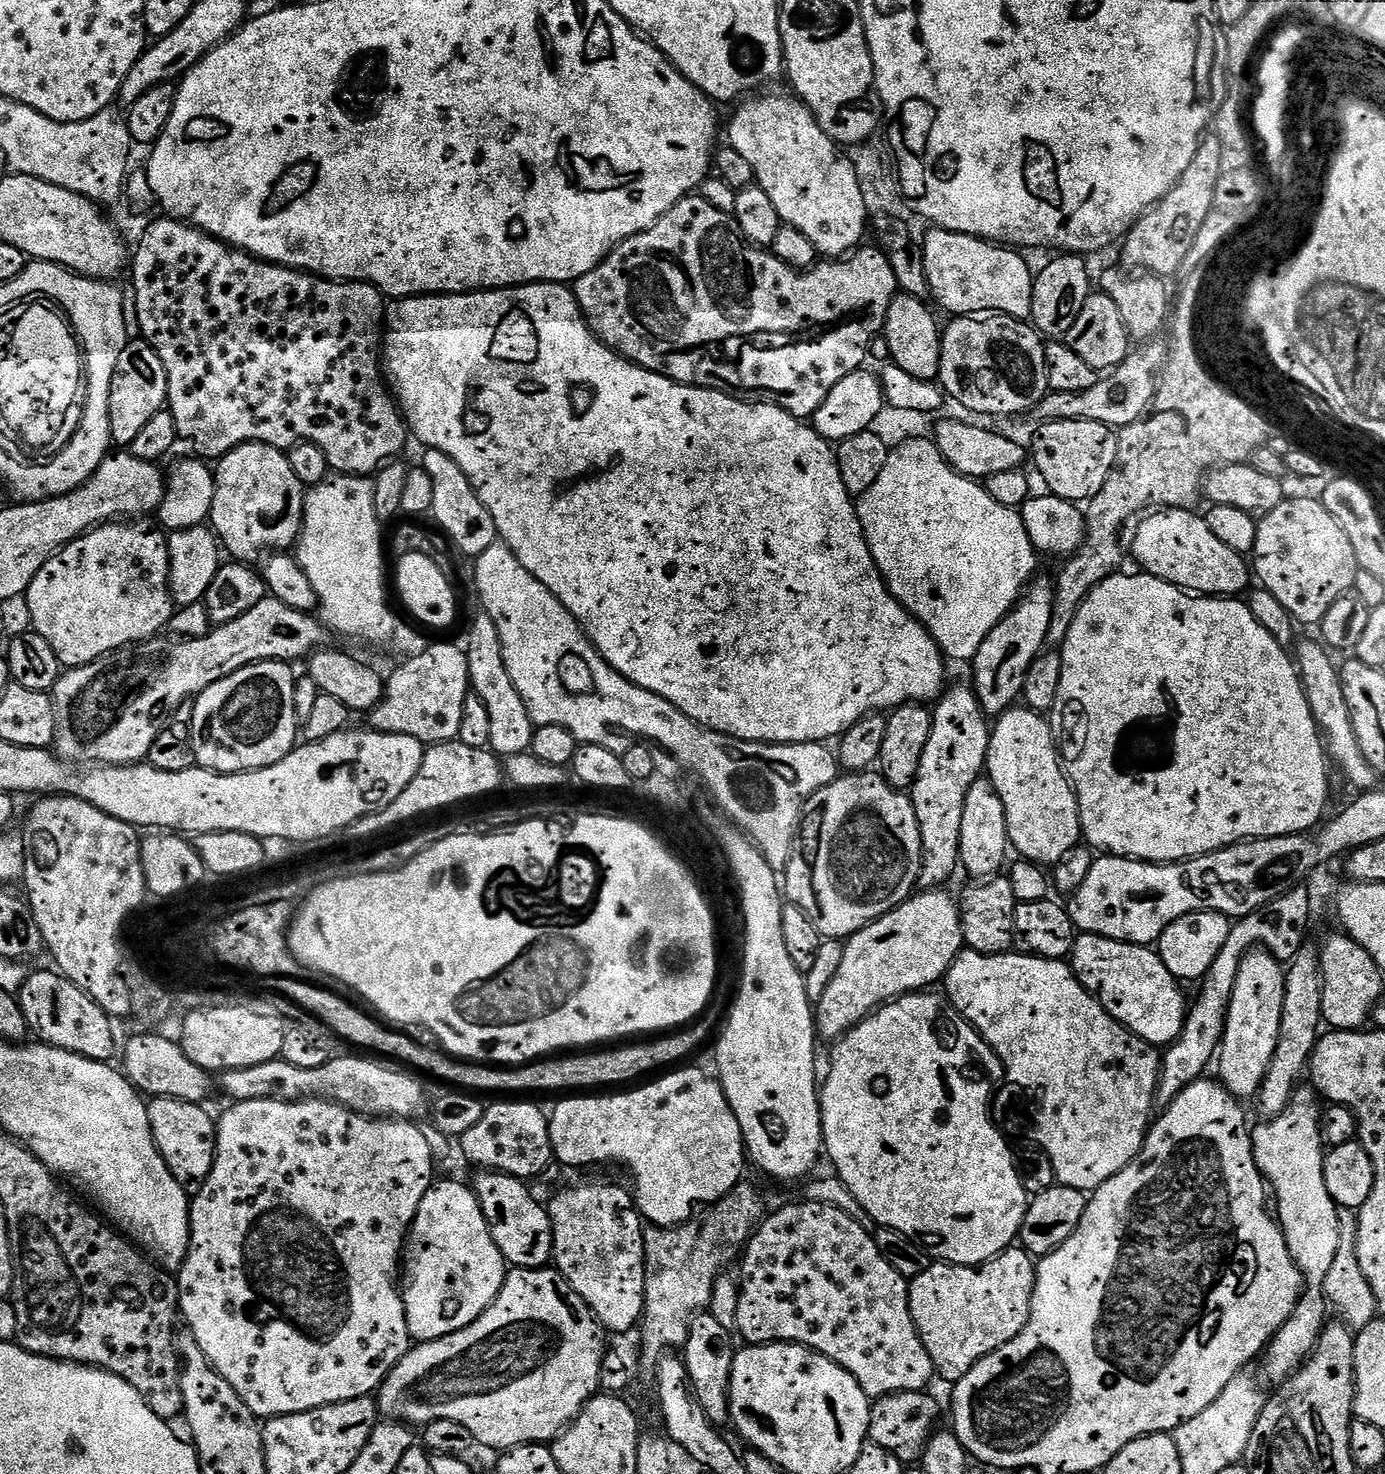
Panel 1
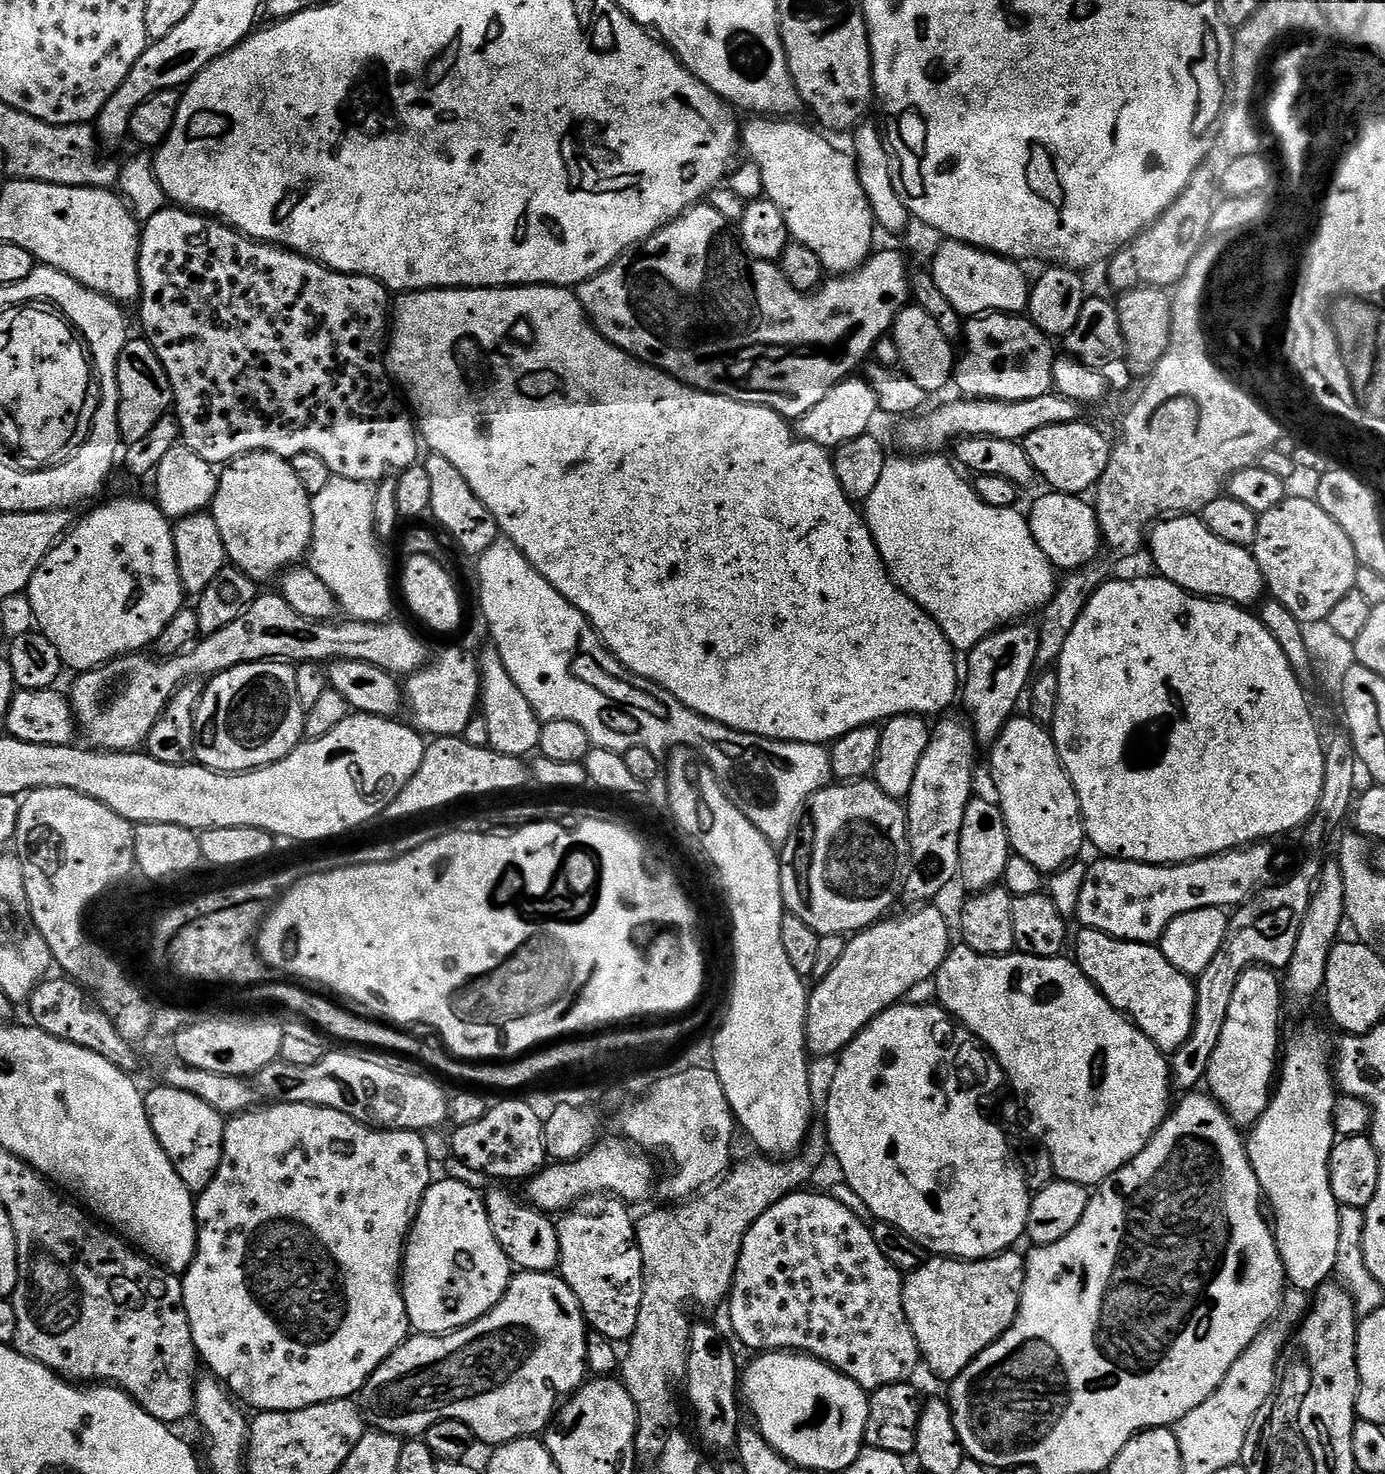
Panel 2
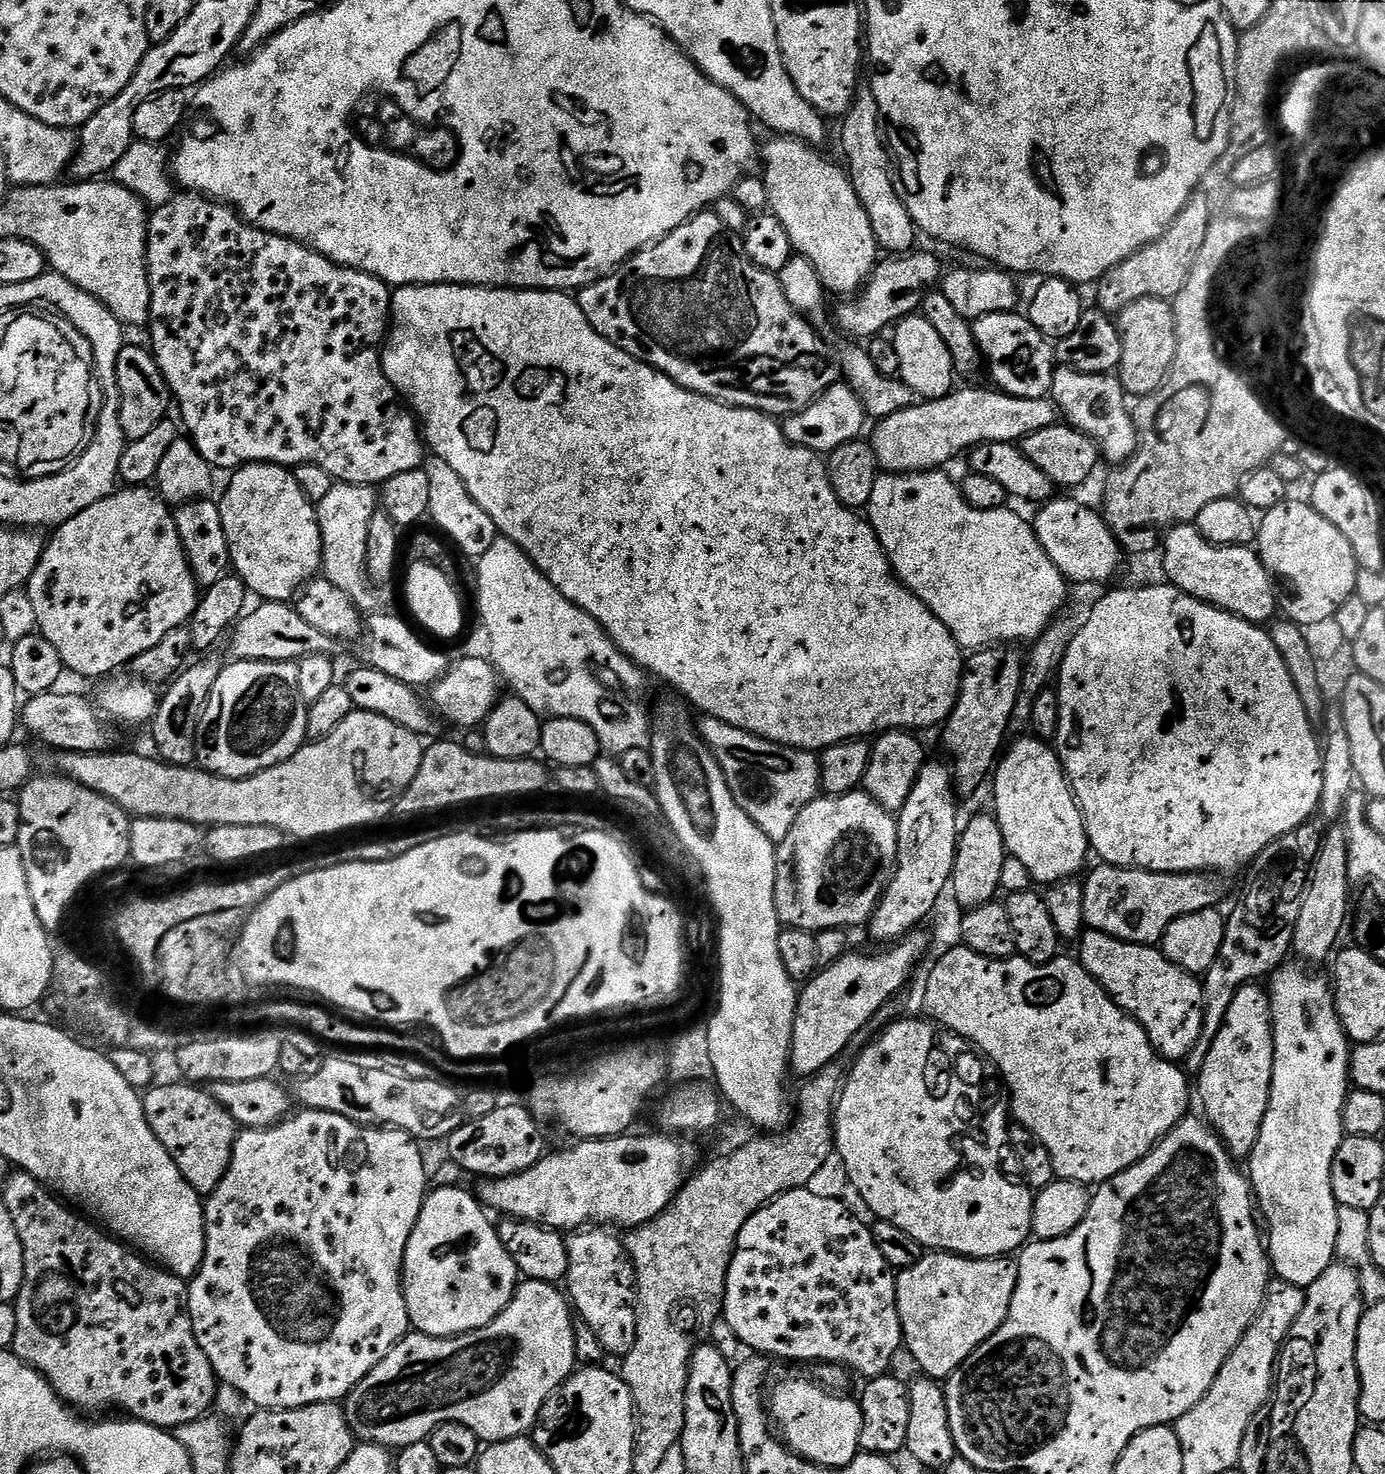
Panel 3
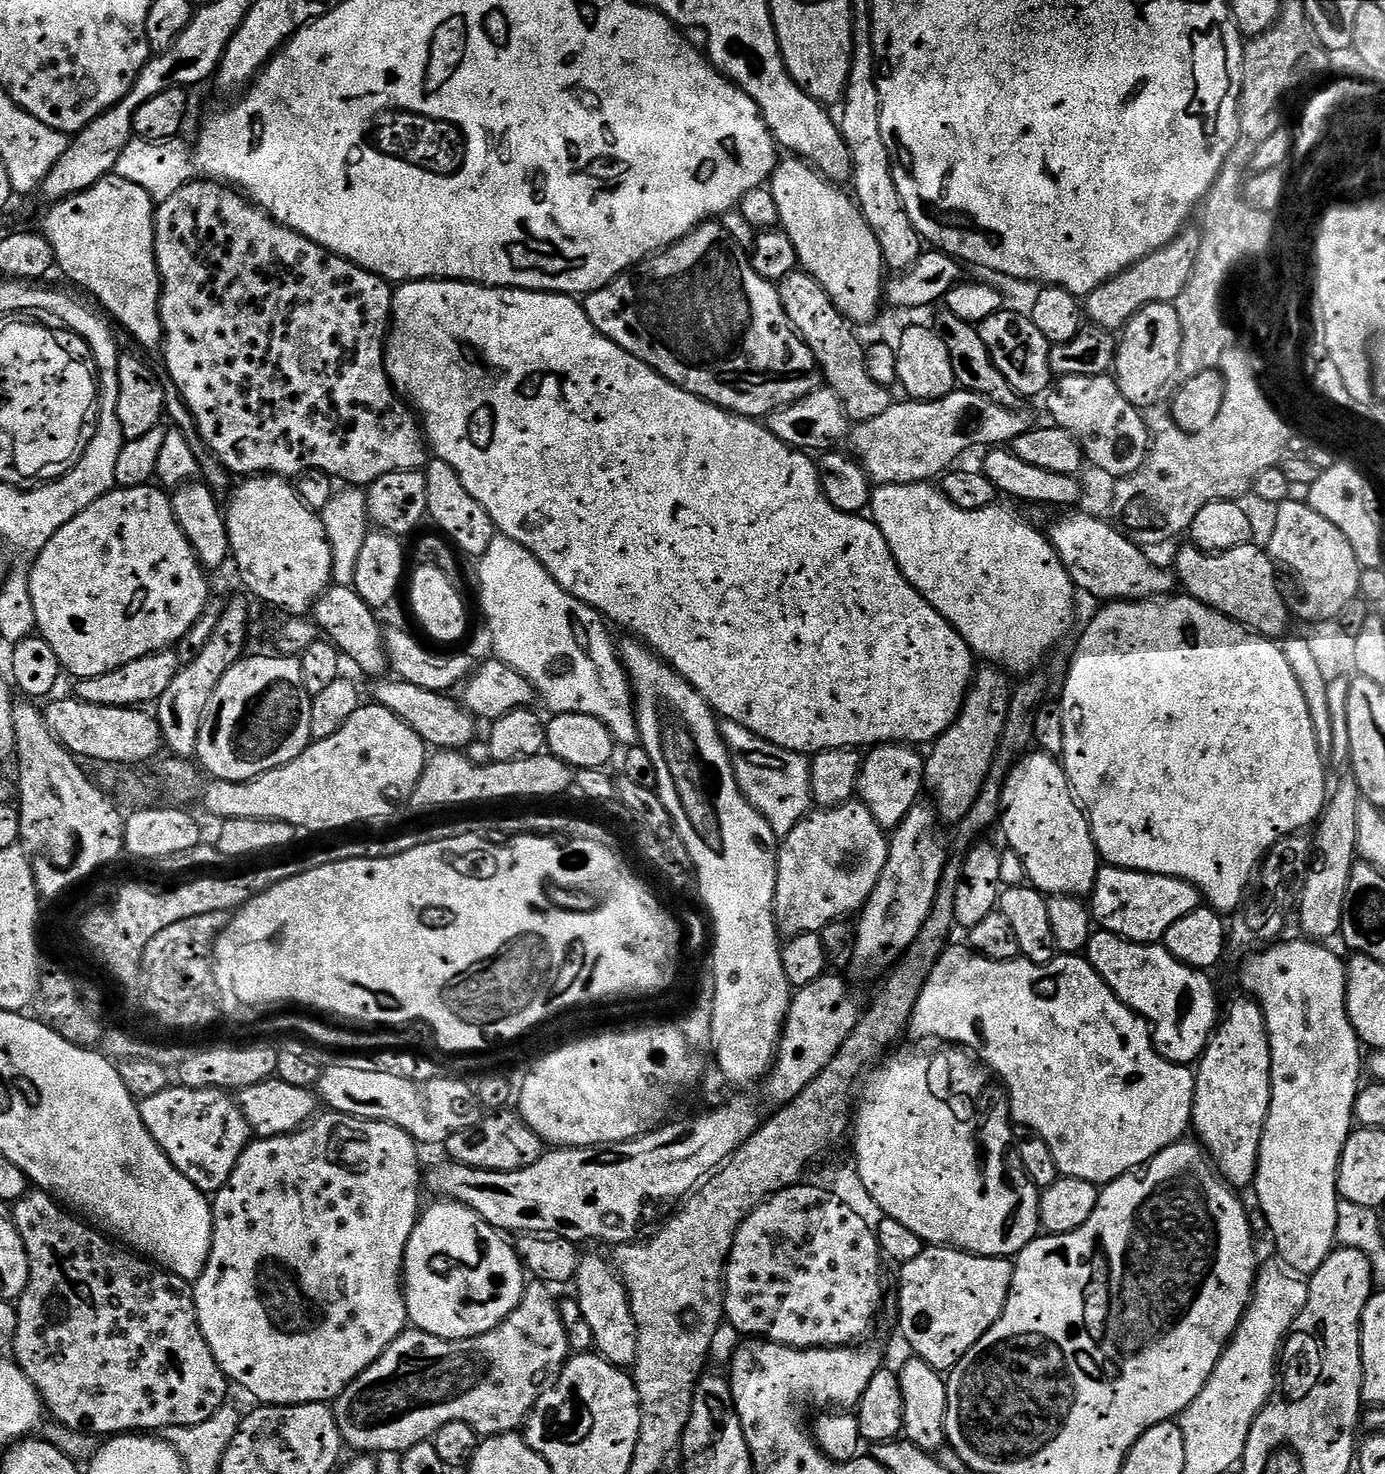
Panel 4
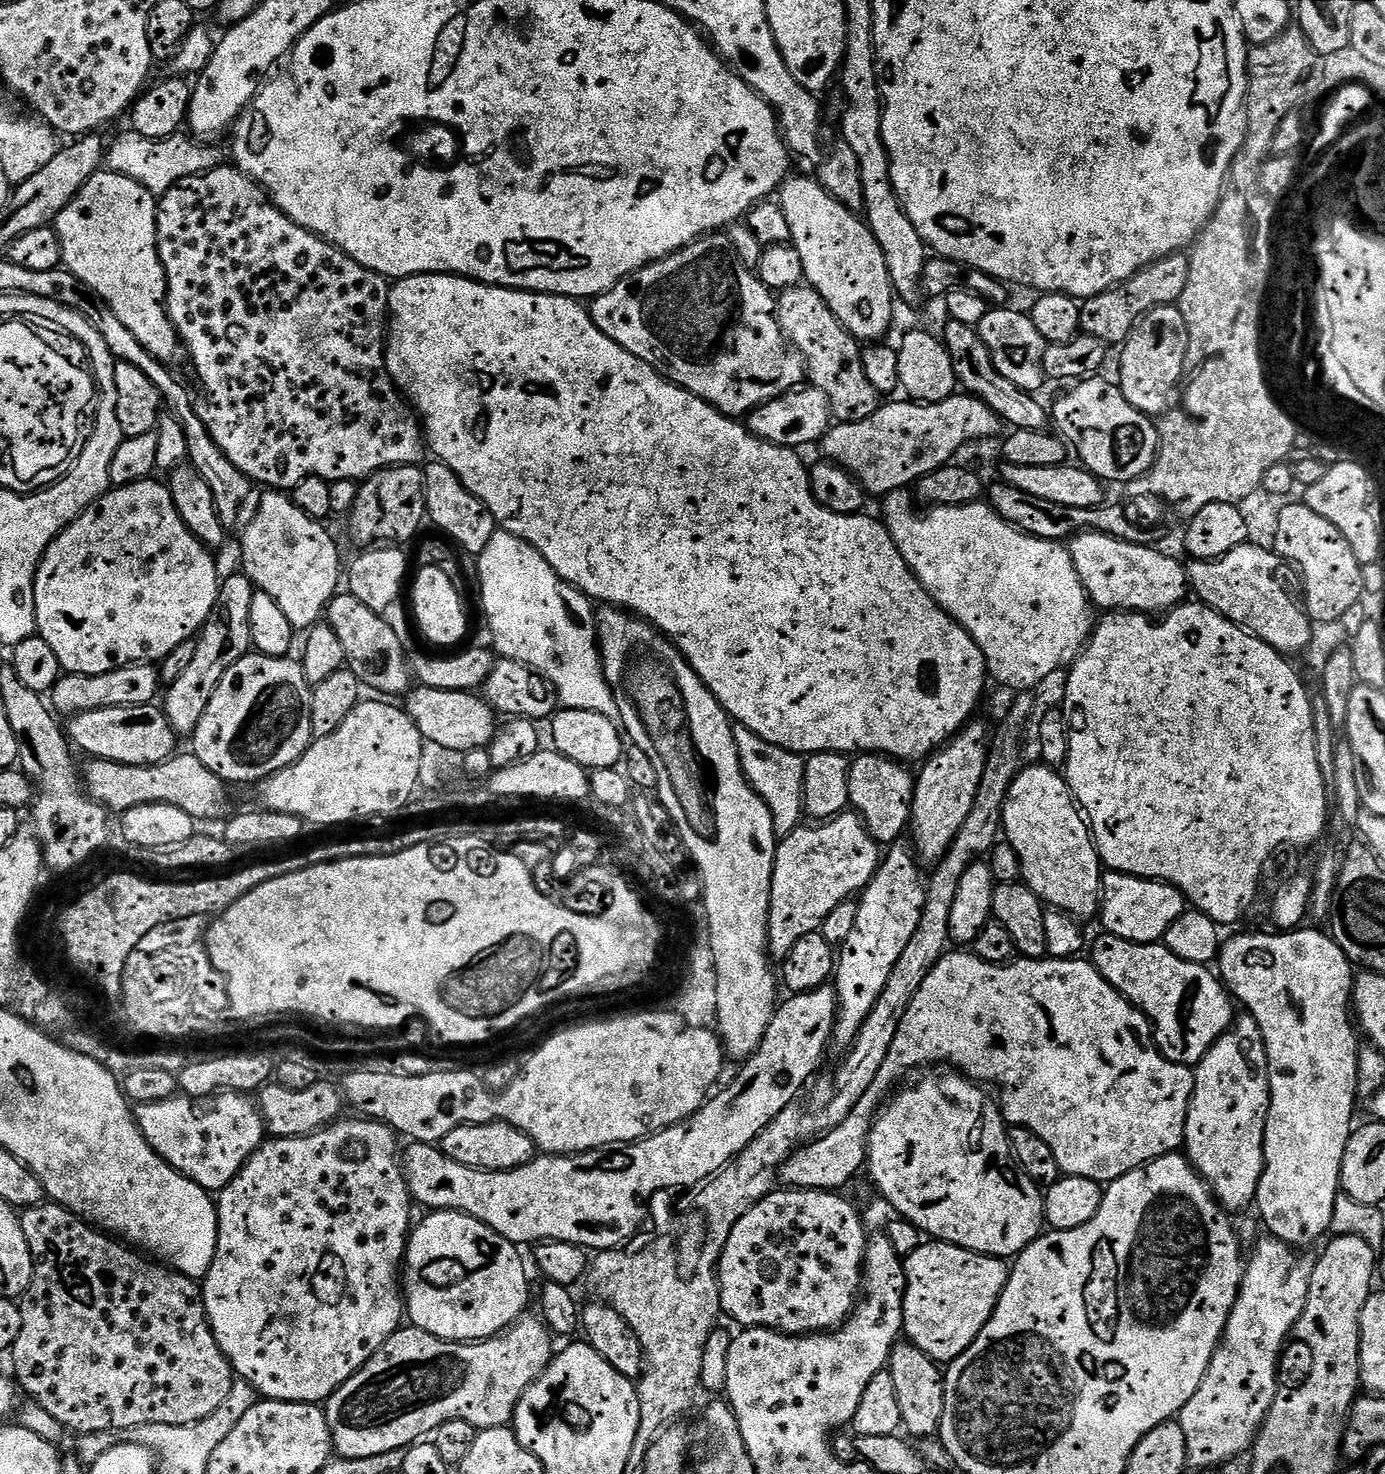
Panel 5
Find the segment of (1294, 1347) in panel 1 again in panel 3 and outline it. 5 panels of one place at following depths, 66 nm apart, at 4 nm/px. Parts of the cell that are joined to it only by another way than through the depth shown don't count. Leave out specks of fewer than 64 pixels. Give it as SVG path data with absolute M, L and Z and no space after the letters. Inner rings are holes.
M1285 962L1277 968L1270 977L1267 985L1268 1001L1272 1004L1272 1037L1274 1038L1274 1070L1272 1071L1272 1085L1266 1118L1262 1122L1262 1130L1258 1134L1258 1142L1254 1146L1250 1159L1247 1161L1247 1175L1250 1177L1250 1187L1254 1193L1255 1203L1258 1205L1259 1215L1268 1223L1266 1247L1269 1254L1269 1263L1273 1273L1279 1281L1285 1284L1296 1285L1307 1290L1318 1280L1335 1261L1337 1234L1338 1234L1338 1205L1332 1189L1332 1163L1334 1154L1338 1154L1338 1146L1346 1135L1342 1122L1342 1106L1346 1102L1350 1091L1350 1069L1352 1067L1352 1048L1342 1022L1336 1013L1336 998L1333 985L1327 975L1319 976L1319 971L1309 970L1303 963Z

